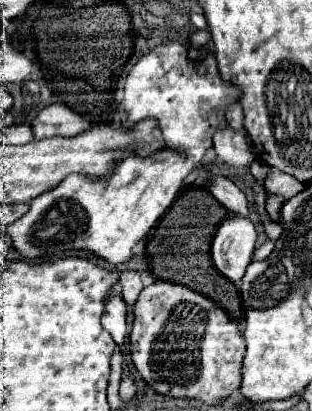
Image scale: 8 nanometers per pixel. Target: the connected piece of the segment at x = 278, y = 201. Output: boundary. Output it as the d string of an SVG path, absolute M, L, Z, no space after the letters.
M268 194L268 198L266 198L266 210L268 210L268 214L270 214L270 218L272 218L274 222L280 222L282 204L284 204L284 198L282 198L282 196Z

